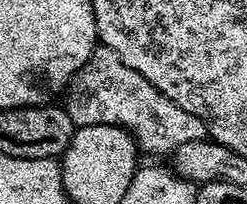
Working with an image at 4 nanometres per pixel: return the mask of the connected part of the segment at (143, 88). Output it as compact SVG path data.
M98 45L91 53L91 57L73 74L73 80L69 83L67 90L63 95L63 106L66 113L71 117L74 128L86 127L87 125L115 125L121 127L124 131L132 135L133 140L137 142L138 148L149 155L169 155L180 152L183 145L189 141L199 141L206 138L205 123L199 117L187 113L175 101L171 101L147 77L135 73L131 65L127 65L117 56L111 48Z

